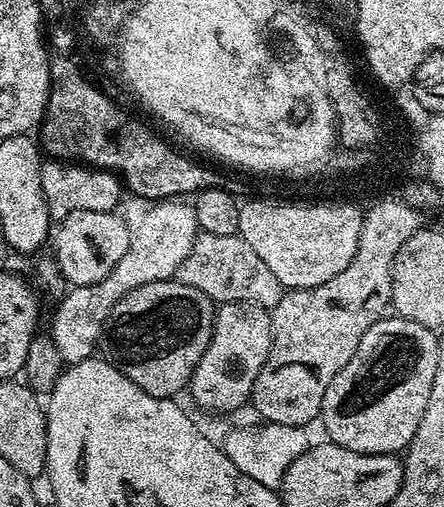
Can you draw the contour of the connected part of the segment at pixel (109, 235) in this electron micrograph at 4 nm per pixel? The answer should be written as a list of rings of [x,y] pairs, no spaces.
[[[86,210],[71,211],[63,217],[54,232],[52,246],[55,246],[54,258],[60,267],[61,277],[69,285],[97,284],[122,262],[122,256],[132,247],[134,235],[131,227],[124,225],[122,217],[115,211],[90,212]]]

